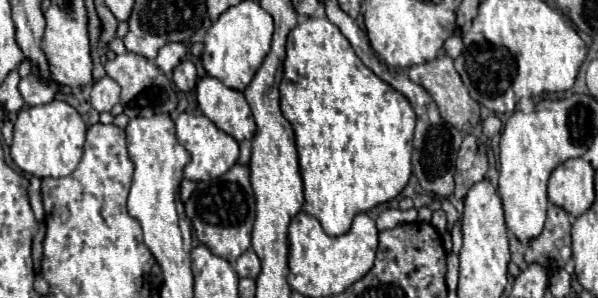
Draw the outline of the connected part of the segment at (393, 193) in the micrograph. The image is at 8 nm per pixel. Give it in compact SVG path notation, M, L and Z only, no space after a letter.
M326 16L304 18L288 34L284 78L280 82L280 110L296 134L308 212L322 224L328 236L346 234L356 214L396 198L406 188L412 174L410 158L416 114L404 94L362 64L346 36Z

